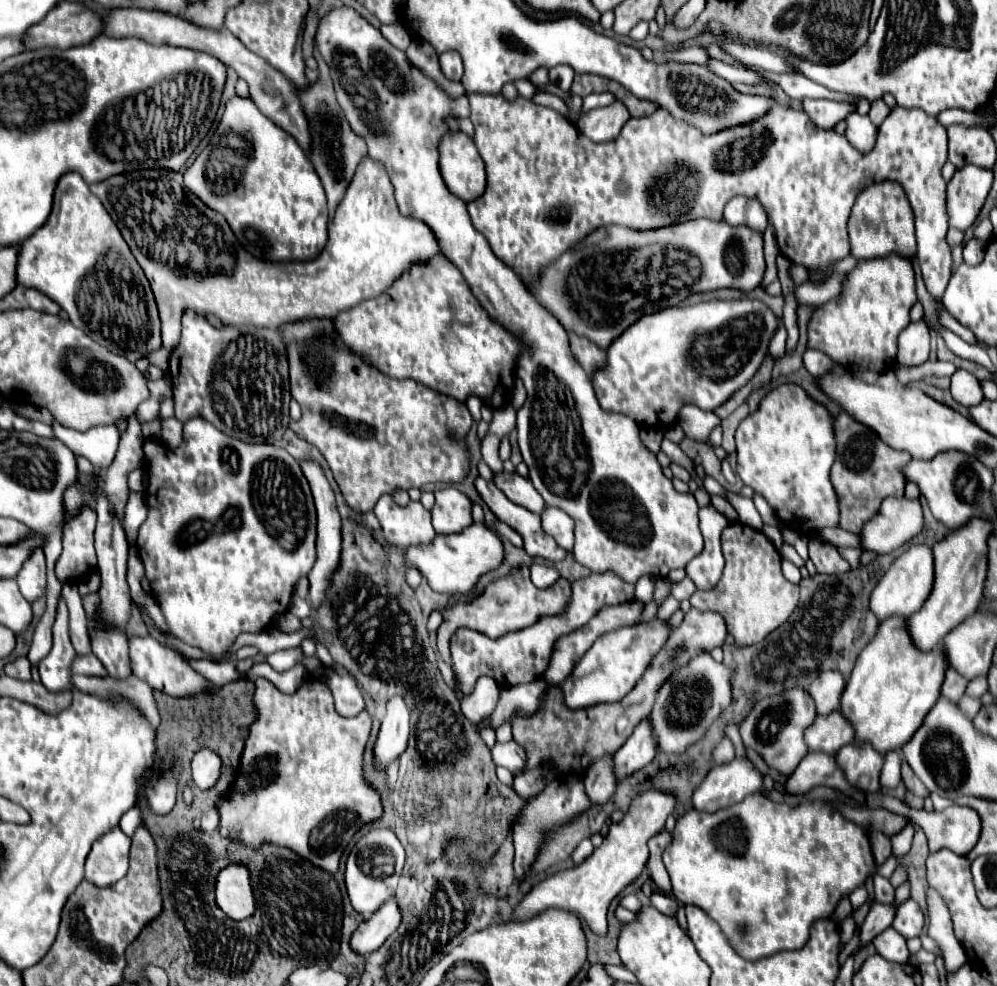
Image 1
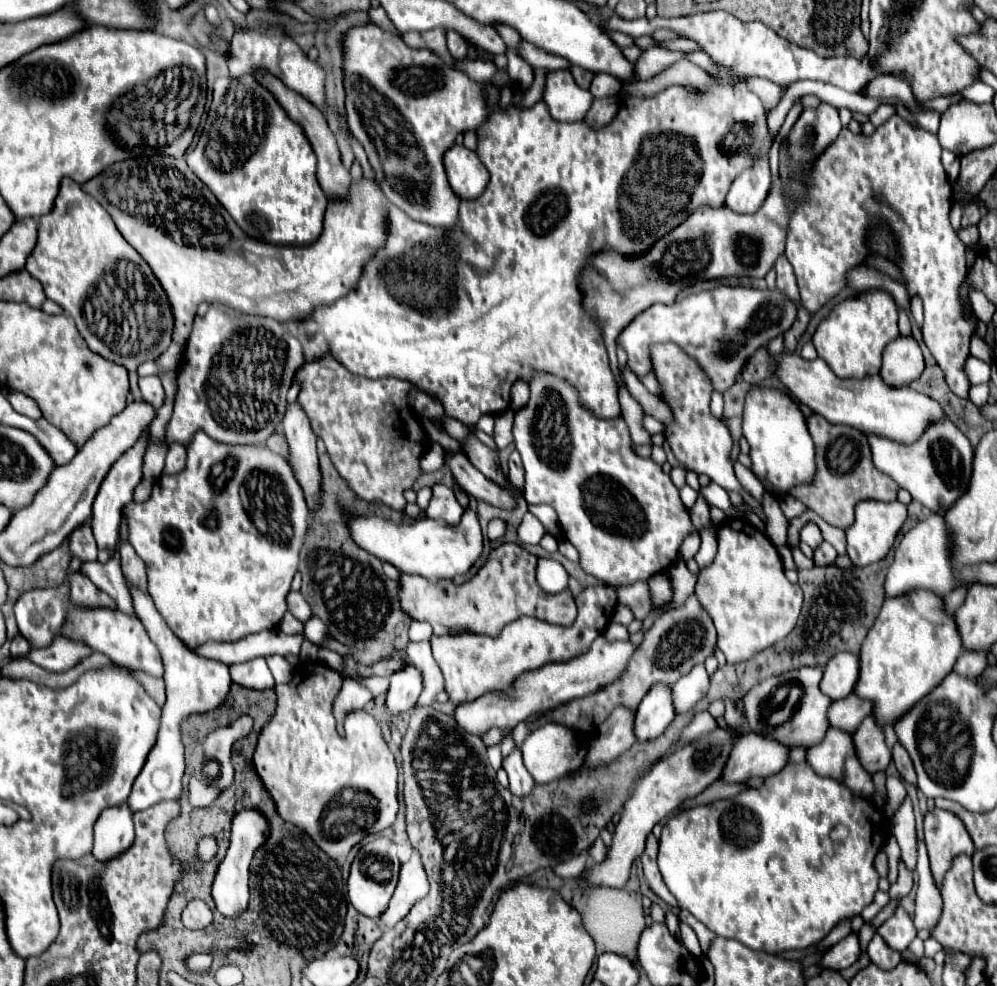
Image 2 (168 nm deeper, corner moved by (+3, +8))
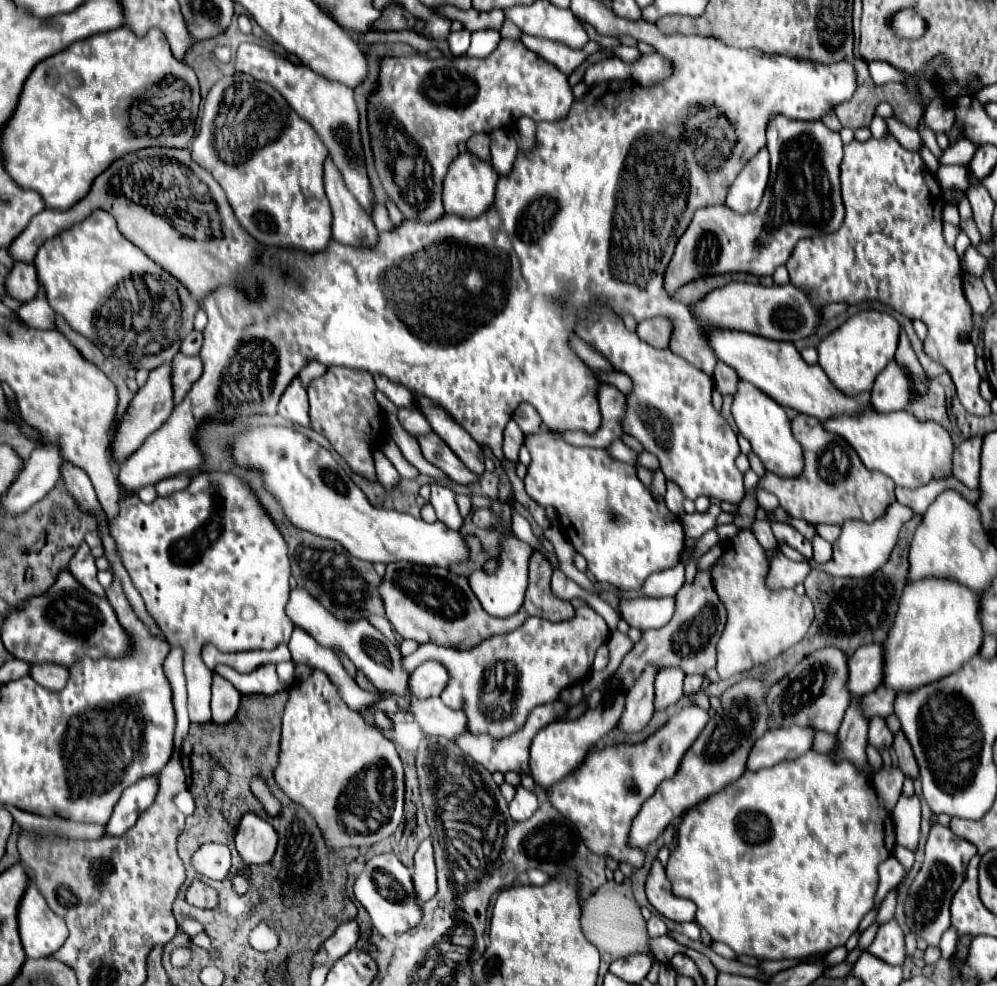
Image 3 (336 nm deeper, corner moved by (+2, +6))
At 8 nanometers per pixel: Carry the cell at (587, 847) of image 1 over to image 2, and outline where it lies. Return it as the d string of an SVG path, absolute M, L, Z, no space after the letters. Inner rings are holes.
M580 854L578 858L576 858L576 856L574 856L574 858L568 858L568 862L562 862L562 864L554 866L554 874L556 874L558 878L562 878L562 880L566 880L566 878L576 878L576 876L582 874L582 870L584 870L584 866L586 866L586 858L588 858L588 854Z

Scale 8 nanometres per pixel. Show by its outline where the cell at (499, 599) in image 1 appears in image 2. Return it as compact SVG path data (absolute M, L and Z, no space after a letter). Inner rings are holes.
M500 544L490 552L478 574L464 584L454 584L452 580L430 582L422 576L400 574L400 606L412 620L428 622L434 634L474 632L498 636L506 624L520 616L534 616L550 624L570 626L576 618L576 604L570 590L560 594L544 592L536 582L536 564L538 556L526 552L522 546Z

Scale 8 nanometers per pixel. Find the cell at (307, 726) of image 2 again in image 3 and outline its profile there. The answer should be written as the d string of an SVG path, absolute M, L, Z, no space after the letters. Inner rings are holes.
M313 670L313 674L307 678L307 680L299 680L291 686L289 690L289 700L287 700L287 706L285 706L285 714L283 714L283 732L281 732L281 748L279 748L279 764L277 768L273 770L273 778L275 782L279 784L279 788L299 806L303 806L309 816L315 820L317 828L321 830L323 834L323 840L325 844L331 848L331 850L341 850L341 848L347 848L347 846L355 846L355 848L361 848L361 846L371 846L375 842L381 842L385 840L387 836L391 836L397 826L401 824L401 816L403 816L403 766L401 766L401 758L393 746L393 742L389 738L385 738L385 734L369 720L363 718L361 712L355 712L353 708L349 708L341 694L339 694L339 688L331 682L331 678L323 672L323 670Z

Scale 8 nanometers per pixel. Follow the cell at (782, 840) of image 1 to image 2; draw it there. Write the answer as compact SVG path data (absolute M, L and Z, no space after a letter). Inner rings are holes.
M808 762L788 764L782 772L764 778L764 782L758 788L748 788L732 800L718 800L718 802L712 802L706 806L694 806L686 812L674 814L664 824L664 830L662 830L658 868L660 868L660 874L668 886L668 890L678 900L678 906L682 910L688 910L702 924L706 924L712 932L716 932L716 936L728 938L728 940L738 940L744 946L748 946L750 950L768 952L768 954L778 954L784 950L804 950L804 948L818 944L822 938L826 938L830 934L830 930L834 926L838 926L840 922L852 920L854 916L858 916L872 902L872 898L878 890L878 878L880 878L874 868L874 856L880 852L880 848L886 840L882 826L884 826L882 810L878 810L876 806L870 808L866 798L858 798L846 786L842 786L842 782L836 782L834 778L818 776Z

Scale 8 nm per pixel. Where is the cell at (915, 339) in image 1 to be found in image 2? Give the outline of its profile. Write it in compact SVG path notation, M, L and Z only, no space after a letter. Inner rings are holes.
M912 336L896 338L890 342L882 354L882 368L880 376L882 380L892 386L908 386L914 382L924 370L924 356L920 346Z

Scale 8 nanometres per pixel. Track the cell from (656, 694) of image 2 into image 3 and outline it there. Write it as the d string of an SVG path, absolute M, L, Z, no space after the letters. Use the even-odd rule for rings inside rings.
M679 668L659 670L655 678L655 710L665 710L681 700L683 678L685 674L679 672Z

